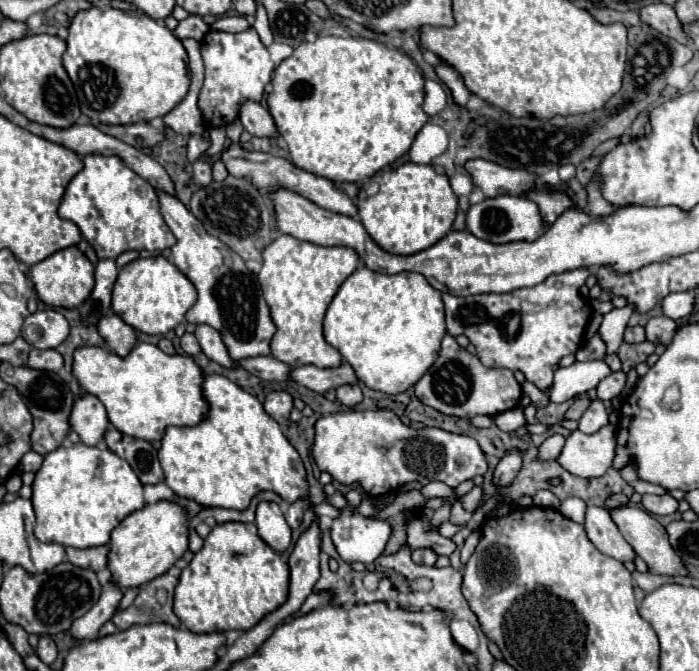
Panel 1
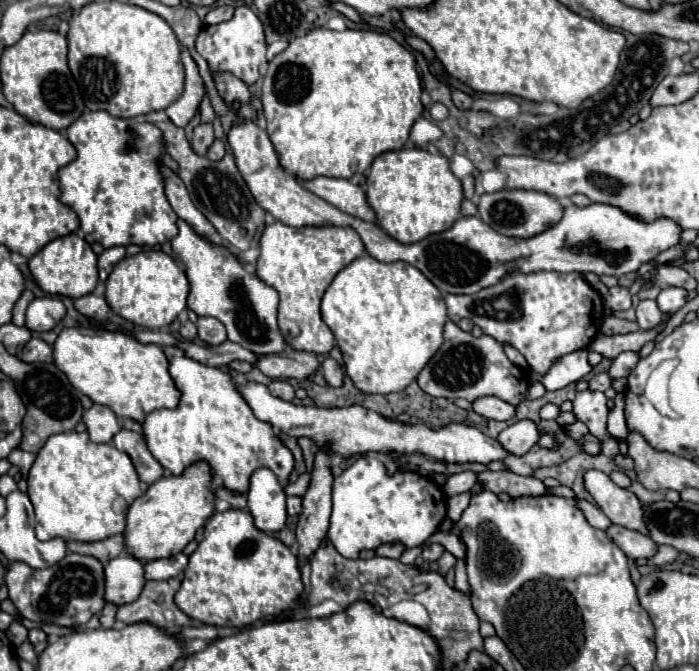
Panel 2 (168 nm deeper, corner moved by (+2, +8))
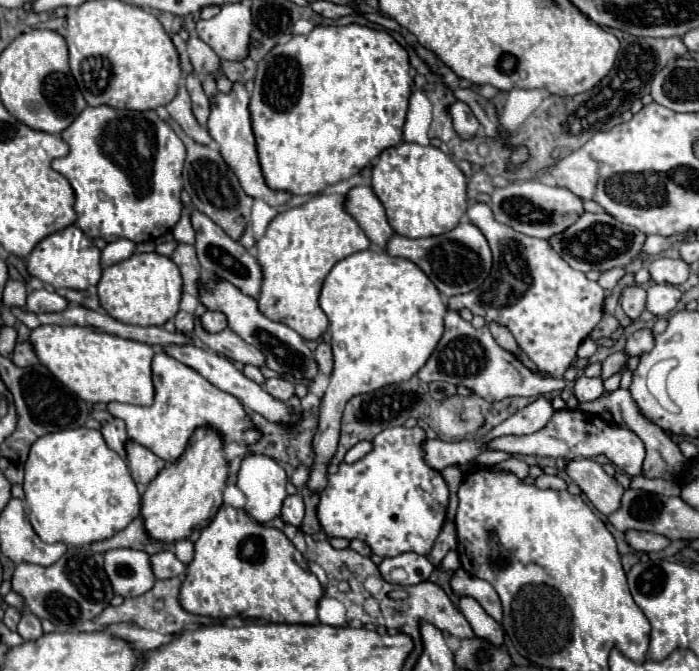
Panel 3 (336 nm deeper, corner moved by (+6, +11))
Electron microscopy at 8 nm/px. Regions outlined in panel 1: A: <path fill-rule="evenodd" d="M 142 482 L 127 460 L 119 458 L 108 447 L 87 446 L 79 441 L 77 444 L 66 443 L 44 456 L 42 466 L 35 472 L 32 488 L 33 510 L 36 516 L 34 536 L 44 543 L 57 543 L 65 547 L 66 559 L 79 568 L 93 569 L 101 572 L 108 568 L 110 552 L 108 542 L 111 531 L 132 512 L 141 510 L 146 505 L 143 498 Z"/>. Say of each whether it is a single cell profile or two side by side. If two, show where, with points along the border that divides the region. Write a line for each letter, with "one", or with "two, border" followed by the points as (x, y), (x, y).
A: two, border (107, 545), (103, 544), (84, 548), (65, 547)

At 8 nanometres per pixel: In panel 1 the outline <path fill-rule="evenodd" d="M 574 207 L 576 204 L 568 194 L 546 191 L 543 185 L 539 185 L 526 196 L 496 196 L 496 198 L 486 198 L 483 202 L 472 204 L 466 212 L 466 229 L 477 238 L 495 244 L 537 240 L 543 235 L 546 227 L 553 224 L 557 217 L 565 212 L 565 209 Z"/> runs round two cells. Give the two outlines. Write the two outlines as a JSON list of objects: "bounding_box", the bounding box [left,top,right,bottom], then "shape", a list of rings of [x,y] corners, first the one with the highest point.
[{"bounding_box":[526,185,576,227],"shape":[[[539,185],[534,191],[529,192],[526,198],[537,203],[546,227],[553,224],[557,217],[565,212],[565,209],[576,207],[573,198],[568,194],[562,194],[559,191],[546,191],[543,185]]]},{"bounding_box":[466,195,546,244],"shape":[[[503,195],[496,196],[496,198],[486,198],[483,202],[472,204],[466,215],[468,232],[473,233],[477,238],[495,244],[537,240],[546,229],[539,206],[526,196]]]}]

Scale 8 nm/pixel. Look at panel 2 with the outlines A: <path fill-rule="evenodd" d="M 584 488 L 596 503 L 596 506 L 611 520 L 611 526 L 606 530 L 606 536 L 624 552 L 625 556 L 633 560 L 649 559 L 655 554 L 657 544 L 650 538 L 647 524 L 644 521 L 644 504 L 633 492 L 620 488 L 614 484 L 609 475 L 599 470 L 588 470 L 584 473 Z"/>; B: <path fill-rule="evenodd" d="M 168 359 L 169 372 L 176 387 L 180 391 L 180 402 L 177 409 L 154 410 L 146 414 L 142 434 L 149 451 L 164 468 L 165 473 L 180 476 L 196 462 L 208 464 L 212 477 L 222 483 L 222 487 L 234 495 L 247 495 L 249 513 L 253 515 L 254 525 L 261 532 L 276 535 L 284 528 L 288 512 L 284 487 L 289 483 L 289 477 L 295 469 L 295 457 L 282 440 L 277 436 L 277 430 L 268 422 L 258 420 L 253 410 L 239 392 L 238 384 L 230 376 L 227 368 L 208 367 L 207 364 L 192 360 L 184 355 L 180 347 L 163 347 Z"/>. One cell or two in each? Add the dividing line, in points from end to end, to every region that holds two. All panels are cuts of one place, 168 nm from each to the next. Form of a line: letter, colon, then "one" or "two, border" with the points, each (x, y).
A: two, border (612, 524), (616, 523), (649, 536)
B: two, border (283, 487), (268, 467), (259, 467), (250, 475), (248, 492), (245, 494)

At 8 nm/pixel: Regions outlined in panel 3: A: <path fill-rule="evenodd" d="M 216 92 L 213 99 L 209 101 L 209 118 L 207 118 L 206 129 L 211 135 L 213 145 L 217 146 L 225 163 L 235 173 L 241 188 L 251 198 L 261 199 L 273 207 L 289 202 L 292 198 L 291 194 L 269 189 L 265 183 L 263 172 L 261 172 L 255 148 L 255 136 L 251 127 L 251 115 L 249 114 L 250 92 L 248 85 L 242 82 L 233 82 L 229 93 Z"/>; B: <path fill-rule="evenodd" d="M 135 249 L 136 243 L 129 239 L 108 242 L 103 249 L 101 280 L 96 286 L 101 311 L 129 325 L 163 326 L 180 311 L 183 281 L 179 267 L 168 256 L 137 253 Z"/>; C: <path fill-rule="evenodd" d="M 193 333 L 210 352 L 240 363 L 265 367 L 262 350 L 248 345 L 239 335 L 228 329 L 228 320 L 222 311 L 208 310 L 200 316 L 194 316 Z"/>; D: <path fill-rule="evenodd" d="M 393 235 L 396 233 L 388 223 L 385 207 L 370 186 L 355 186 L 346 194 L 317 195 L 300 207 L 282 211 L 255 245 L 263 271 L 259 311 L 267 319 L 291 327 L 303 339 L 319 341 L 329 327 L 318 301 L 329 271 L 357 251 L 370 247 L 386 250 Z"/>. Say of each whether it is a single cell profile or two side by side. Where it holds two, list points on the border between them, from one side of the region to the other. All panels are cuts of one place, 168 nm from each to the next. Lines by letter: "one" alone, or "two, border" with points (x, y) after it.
A: one
B: two, border (136, 252), (115, 264), (102, 268)
C: two, border (200, 316), (200, 322), (209, 332), (218, 332), (227, 328)
D: two, border (346, 194), (345, 209), (353, 217), (373, 246)

